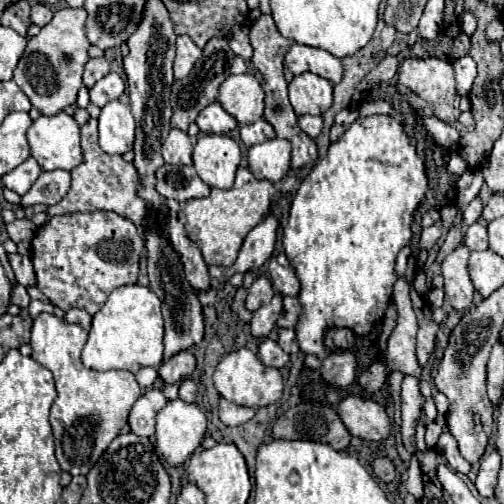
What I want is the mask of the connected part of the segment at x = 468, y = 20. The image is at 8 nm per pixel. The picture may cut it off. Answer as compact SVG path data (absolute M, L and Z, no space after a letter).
M464 10L464 12L462 12L462 16L460 16L460 28L462 28L462 32L466 32L468 36L472 36L472 32L476 30L476 18L474 18L474 14L472 14L470 10Z

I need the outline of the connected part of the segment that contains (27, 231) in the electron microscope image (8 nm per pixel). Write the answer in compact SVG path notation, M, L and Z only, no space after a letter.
M22 218L22 220L14 220L14 222L10 222L8 226L6 226L6 230L8 230L8 236L14 240L14 242L30 242L32 238L34 238L34 234L36 234L36 226L34 226L34 222L32 220L28 220L28 218Z

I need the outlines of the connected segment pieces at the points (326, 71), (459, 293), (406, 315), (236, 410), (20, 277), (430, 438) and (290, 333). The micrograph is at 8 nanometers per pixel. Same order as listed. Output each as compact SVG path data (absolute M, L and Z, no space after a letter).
M292 44L286 58L284 58L284 64L288 66L288 70L292 74L312 72L312 74L318 74L318 76L330 80L332 84L338 84L342 78L340 58L336 58L330 52L320 50L320 48Z
M462 244L450 256L446 256L446 260L442 262L444 292L454 310L464 310L472 304L474 286L470 282L468 268L466 268L468 256L470 256L470 250Z
M398 278L394 284L394 302L398 308L398 320L396 328L392 330L388 338L388 348L386 348L386 360L390 370L398 370L402 374L412 374L420 376L422 368L416 360L416 316L410 304L408 296L408 284L404 278Z
M220 398L220 420L222 420L226 426L240 426L240 424L248 422L254 414L256 414L254 408L238 406L238 404L234 404L234 402L228 402L228 400Z
M6 254L8 256L8 262L14 270L14 276L16 276L16 282L22 284L22 286L34 286L36 278L34 278L34 268L32 268L32 262L28 256L20 256L20 254Z
M426 422L426 446L434 448L440 434L444 434L446 424L438 424L438 422Z
M280 330L278 336L280 336L280 338L278 338L278 344L282 346L284 352L288 352L288 354L298 354L298 352L300 352L294 330Z

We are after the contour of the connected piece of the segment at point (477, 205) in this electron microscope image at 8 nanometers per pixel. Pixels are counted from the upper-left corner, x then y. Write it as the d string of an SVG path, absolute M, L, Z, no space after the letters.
M476 196L466 208L464 208L464 224L474 224L480 216L482 216L482 208L484 208L484 204L482 204L482 198L480 196Z

